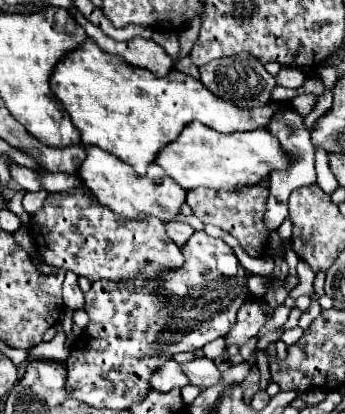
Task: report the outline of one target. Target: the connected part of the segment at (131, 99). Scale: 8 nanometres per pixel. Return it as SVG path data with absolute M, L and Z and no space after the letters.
M86 40L80 50L74 50L54 68L50 80L52 92L58 96L66 112L70 114L74 126L82 134L84 146L100 146L102 150L114 154L122 162L128 162L136 174L144 174L146 168L156 160L158 152L174 142L184 126L198 120L216 132L248 132L266 128L270 118L282 106L292 106L300 116L310 114L316 104L312 94L302 92L296 98L270 102L256 110L240 110L222 98L216 98L200 80L186 76L178 70L170 70L168 76L156 78L148 70L132 68L114 54L102 52L94 40Z

